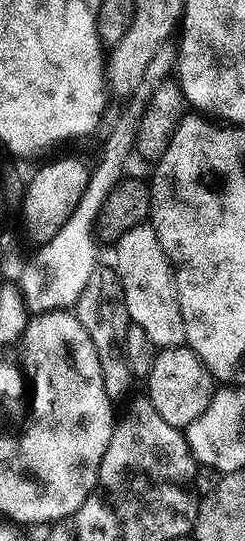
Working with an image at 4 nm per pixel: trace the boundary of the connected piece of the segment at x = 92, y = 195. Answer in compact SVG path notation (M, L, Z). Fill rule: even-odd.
M147 71L142 77L141 84L134 89L114 122L99 154L97 164L92 165L89 182L85 193L77 202L73 215L65 222L64 227L51 241L42 243L35 256L22 265L17 281L22 291L19 292L23 305L32 315L46 314L49 311L69 310L77 303L81 292L89 281L89 277L98 267L97 227L101 208L109 193L125 179L148 179L152 165L144 161L135 150L137 128L140 127L141 117L145 114L149 100L155 90L147 90Z

